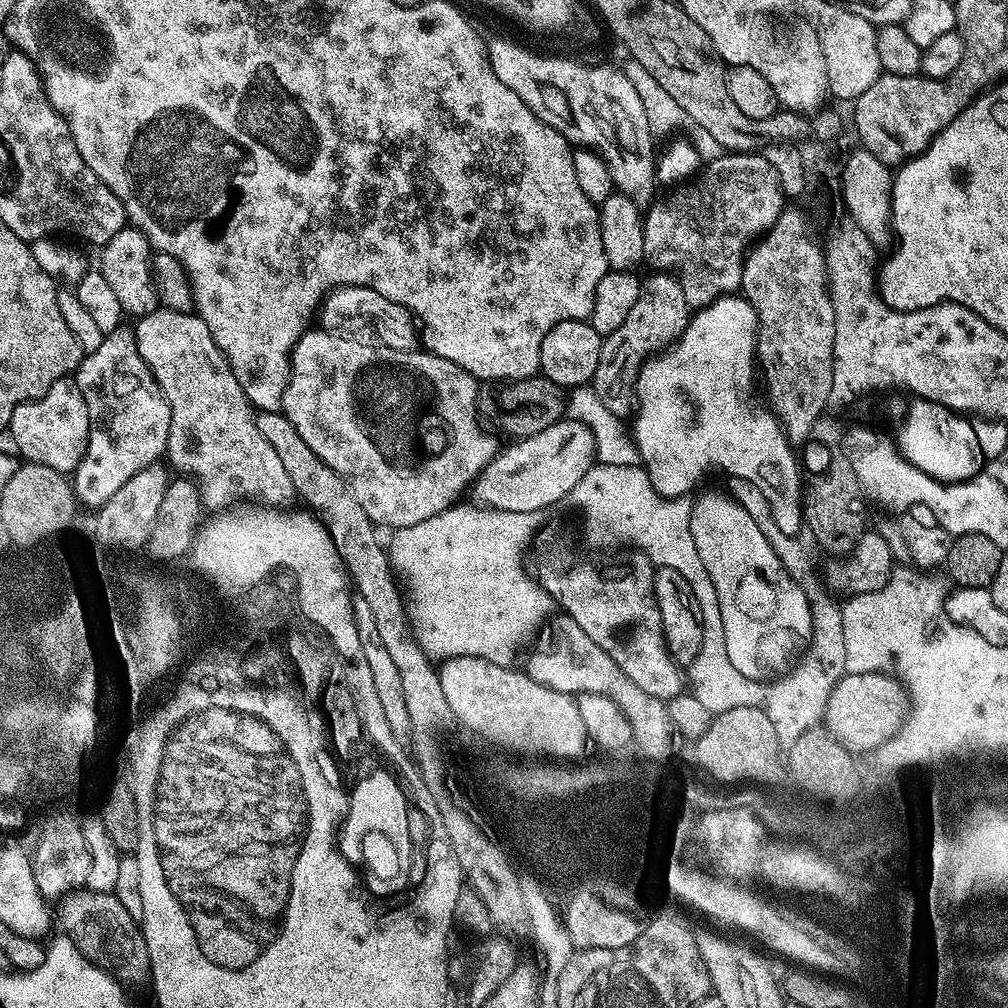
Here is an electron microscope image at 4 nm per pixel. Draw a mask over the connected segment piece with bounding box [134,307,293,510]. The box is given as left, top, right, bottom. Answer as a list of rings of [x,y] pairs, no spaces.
[[[157,307],[155,312],[135,321],[134,331],[138,352],[170,406],[167,463],[180,471],[177,473],[194,481],[200,490],[201,501],[207,507],[209,504],[212,510],[222,507],[226,501],[226,494],[220,494],[224,444],[244,444],[244,448],[230,448],[230,452],[244,452],[244,492],[248,497],[261,496],[268,504],[291,497],[290,474],[286,474],[274,446],[262,438],[252,403],[246,398],[224,353],[214,342],[204,319],[188,310],[175,312]]]

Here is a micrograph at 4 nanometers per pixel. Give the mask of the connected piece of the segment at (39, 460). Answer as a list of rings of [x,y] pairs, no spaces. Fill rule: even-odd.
[[[63,376],[42,398],[26,402],[14,410],[10,433],[16,443],[15,451],[25,461],[42,466],[50,466],[54,470],[65,474],[75,473],[84,451],[88,445],[88,431],[90,418],[86,410],[86,398],[82,390],[76,385],[72,376]]]

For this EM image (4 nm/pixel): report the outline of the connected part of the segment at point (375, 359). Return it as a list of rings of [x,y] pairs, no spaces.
[[[309,330],[301,336],[300,341],[292,348],[292,373],[288,379],[288,385],[284,391],[284,417],[302,434],[310,450],[337,472],[348,485],[348,489],[354,494],[358,506],[366,510],[366,514],[372,519],[373,524],[383,526],[389,530],[414,526],[418,522],[426,522],[426,518],[434,518],[434,514],[442,514],[448,508],[453,507],[461,499],[460,496],[467,490],[468,484],[475,485],[479,481],[480,473],[495,458],[498,451],[498,443],[480,425],[476,417],[476,387],[478,381],[471,376],[462,366],[450,362],[441,356],[435,356],[431,350],[416,352],[417,350],[405,350],[402,348],[385,348],[379,342],[363,344],[348,334],[339,332],[325,332],[323,330]]]

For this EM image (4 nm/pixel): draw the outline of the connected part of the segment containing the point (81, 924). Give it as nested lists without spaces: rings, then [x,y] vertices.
[[[82,890],[72,892],[60,904],[58,924],[61,924],[63,935],[71,938],[74,946],[87,958],[91,964],[97,964],[103,972],[108,973],[113,980],[121,985],[149,983],[152,971],[150,970],[150,954],[146,950],[146,938],[141,925],[126,912],[124,906],[112,892],[94,892]]]

